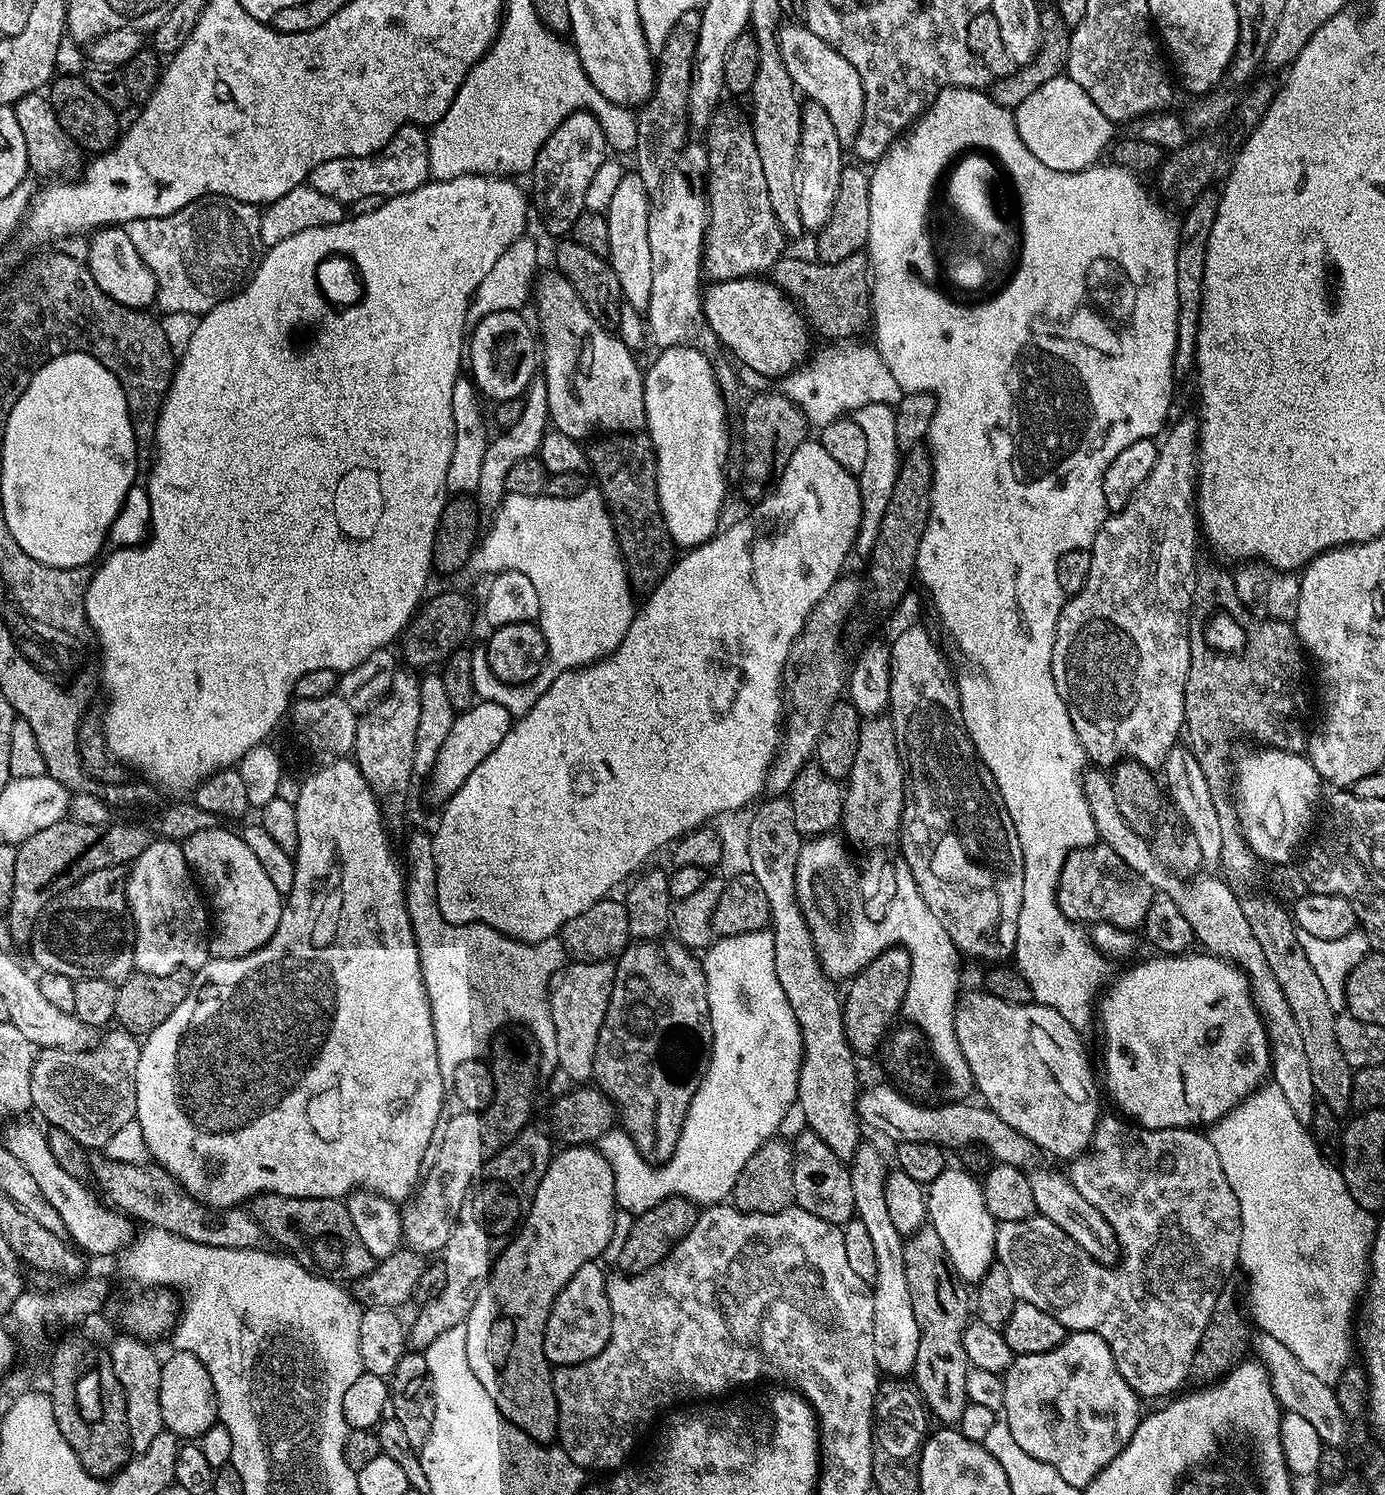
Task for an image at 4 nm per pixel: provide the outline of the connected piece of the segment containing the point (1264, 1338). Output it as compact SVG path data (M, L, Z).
M1257 1331L1253 1335L1250 1348L1255 1359L1259 1360L1268 1371L1272 1392L1276 1395L1281 1409L1284 1412L1293 1412L1301 1418L1306 1418L1306 1422L1310 1422L1313 1424L1314 1430L1318 1430L1318 1438L1323 1444L1343 1449L1345 1447L1344 1439L1348 1436L1350 1420L1344 1415L1342 1406L1338 1402L1335 1387L1310 1374L1286 1346L1264 1331Z

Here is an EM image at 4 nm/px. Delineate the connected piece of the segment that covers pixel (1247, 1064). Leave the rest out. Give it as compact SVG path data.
M1156 954L1153 960L1144 960L1133 968L1128 968L1116 981L1107 985L1106 991L1098 1000L1098 1024L1104 1027L1104 1076L1102 1072L1102 1088L1108 1096L1121 1108L1129 1121L1142 1128L1191 1128L1211 1126L1226 1113L1236 1107L1265 1083L1270 1072L1272 1050L1268 1043L1268 1030L1264 1027L1264 1017L1256 1009L1252 1001L1252 989L1247 976L1229 960L1211 954Z

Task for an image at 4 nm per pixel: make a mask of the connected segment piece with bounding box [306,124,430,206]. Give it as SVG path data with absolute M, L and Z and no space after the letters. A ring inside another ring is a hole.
M403 124L390 138L386 147L369 156L330 158L322 166L314 166L307 183L318 194L330 194L338 203L349 206L360 198L382 195L385 198L406 194L418 186L429 183L428 169L429 133L419 124Z

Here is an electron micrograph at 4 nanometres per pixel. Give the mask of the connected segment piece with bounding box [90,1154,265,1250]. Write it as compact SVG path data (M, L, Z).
M104 1154L93 1155L90 1161L91 1175L108 1191L107 1199L121 1213L130 1214L133 1221L141 1220L141 1225L161 1228L184 1240L215 1248L258 1248L265 1239L260 1223L252 1217L251 1211L240 1206L223 1210L210 1208L184 1191L176 1179L159 1166L148 1169L143 1163L122 1164Z

